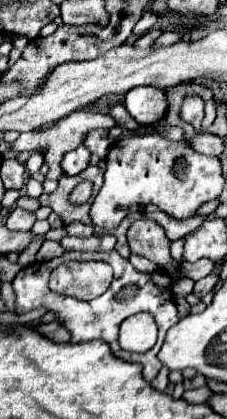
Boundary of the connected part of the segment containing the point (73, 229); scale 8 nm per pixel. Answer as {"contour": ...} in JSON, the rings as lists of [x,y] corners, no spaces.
{"contour":[[[74,222],[74,224],[68,224],[66,226],[66,232],[70,236],[92,236],[94,234],[94,228],[90,224],[82,224],[82,222]]]}

